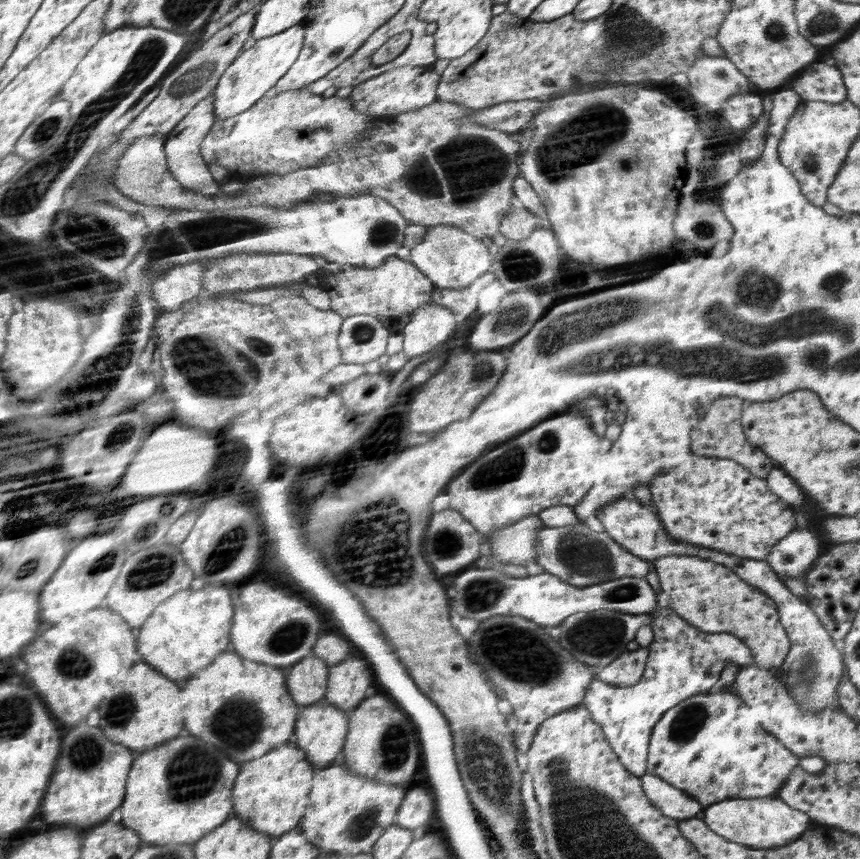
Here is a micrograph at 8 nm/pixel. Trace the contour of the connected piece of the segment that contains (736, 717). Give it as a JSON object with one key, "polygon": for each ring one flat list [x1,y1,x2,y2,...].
{"polygon":[[728,690,694,695,667,710,651,735,647,774,658,776,674,788,691,795,705,809,726,799,776,796,779,788,787,782,788,775,799,764,800,758,762,727,752,708,744,703,744,699]]}

